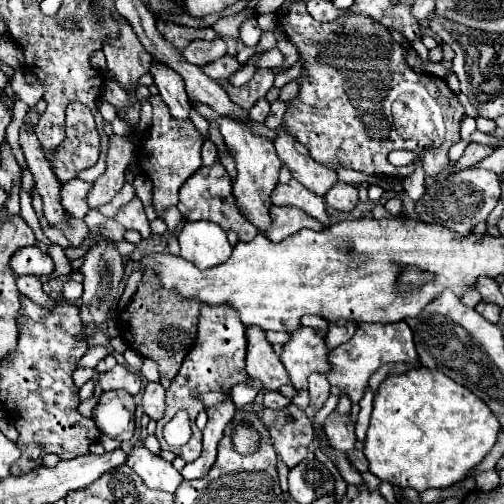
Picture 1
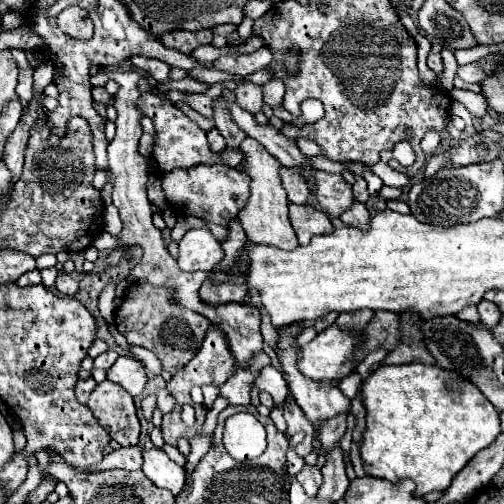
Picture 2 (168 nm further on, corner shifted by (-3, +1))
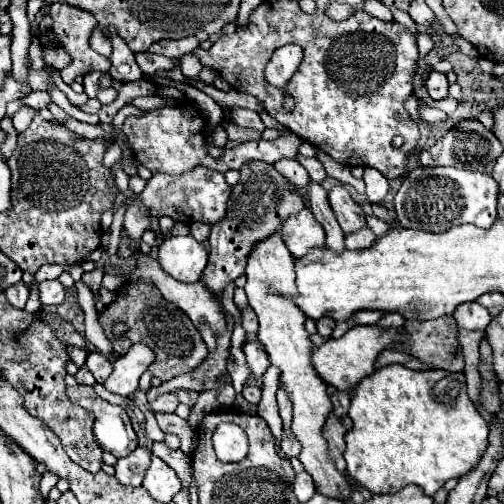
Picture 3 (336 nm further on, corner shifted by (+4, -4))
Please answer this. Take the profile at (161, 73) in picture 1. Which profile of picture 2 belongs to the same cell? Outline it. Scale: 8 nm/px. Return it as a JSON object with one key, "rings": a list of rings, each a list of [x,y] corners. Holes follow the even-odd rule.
{"rings":[[[131,56],[129,62],[137,68],[143,68],[145,72],[149,72],[157,82],[165,84],[169,80],[169,66],[165,62],[159,62],[155,58],[147,58],[147,56]]]}

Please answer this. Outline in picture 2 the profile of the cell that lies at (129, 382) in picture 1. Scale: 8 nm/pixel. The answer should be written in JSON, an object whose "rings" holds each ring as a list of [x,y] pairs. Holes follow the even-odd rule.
{"rings":[[[119,356],[117,362],[107,370],[107,380],[119,384],[131,396],[139,396],[145,388],[147,374],[143,364],[133,356]]]}

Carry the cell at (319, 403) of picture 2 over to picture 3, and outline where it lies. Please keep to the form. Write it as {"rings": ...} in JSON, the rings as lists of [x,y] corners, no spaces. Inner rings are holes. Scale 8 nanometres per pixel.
{"rings":[[[280,231],[274,235],[258,241],[250,255],[246,265],[246,277],[248,283],[244,287],[250,307],[258,315],[260,327],[258,327],[258,341],[268,353],[268,359],[274,367],[280,369],[280,387],[288,393],[292,405],[294,405],[294,419],[292,419],[292,433],[300,439],[304,451],[298,455],[304,469],[312,475],[318,493],[326,497],[344,499],[350,495],[350,485],[346,483],[344,475],[336,471],[336,467],[328,455],[328,444],[322,435],[322,427],[326,423],[326,417],[332,411],[332,401],[326,391],[324,381],[316,377],[316,371],[312,369],[312,361],[308,357],[310,349],[314,347],[308,339],[308,331],[304,329],[304,313],[296,309],[288,299],[282,299],[278,295],[270,293],[270,287],[280,289],[282,293],[296,293],[296,281],[294,281],[294,257],[290,255],[288,247],[282,241]]]}

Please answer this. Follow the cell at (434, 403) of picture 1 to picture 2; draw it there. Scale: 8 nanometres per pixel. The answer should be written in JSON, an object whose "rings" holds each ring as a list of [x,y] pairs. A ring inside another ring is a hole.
{"rings":[[[399,364],[381,366],[361,386],[363,404],[367,410],[367,426],[361,440],[361,460],[369,476],[401,482],[411,478],[417,484],[415,494],[425,496],[433,490],[447,490],[451,480],[467,466],[467,462],[483,448],[487,448],[501,432],[499,414],[491,402],[469,380],[457,372],[447,372],[439,366]]]}

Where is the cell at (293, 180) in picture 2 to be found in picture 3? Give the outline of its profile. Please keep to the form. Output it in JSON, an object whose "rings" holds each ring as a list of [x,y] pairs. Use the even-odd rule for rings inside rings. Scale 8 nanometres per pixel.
{"rings":[[[280,159],[274,163],[276,171],[286,177],[296,189],[306,189],[308,187],[308,171],[296,161],[296,159]]]}

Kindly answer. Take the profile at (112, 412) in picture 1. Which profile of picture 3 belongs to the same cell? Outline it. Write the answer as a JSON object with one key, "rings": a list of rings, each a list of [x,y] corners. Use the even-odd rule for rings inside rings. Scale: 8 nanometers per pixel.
{"rings":[[[86,385],[70,387],[66,393],[72,403],[94,413],[94,437],[104,451],[110,451],[114,457],[126,457],[138,447],[130,417],[120,405],[104,401],[96,395],[94,387]]]}

